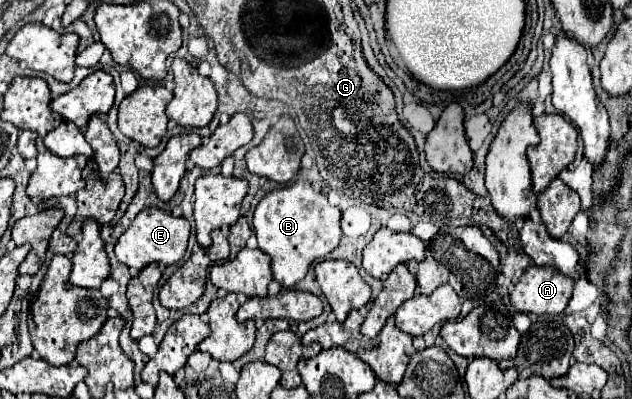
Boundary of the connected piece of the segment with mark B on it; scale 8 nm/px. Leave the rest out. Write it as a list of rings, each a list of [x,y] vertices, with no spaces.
[[[298,179],[288,187],[270,191],[254,209],[254,231],[258,247],[272,257],[274,279],[290,289],[304,275],[314,259],[326,257],[340,243],[340,209],[330,205],[326,195],[316,191],[310,181]]]

